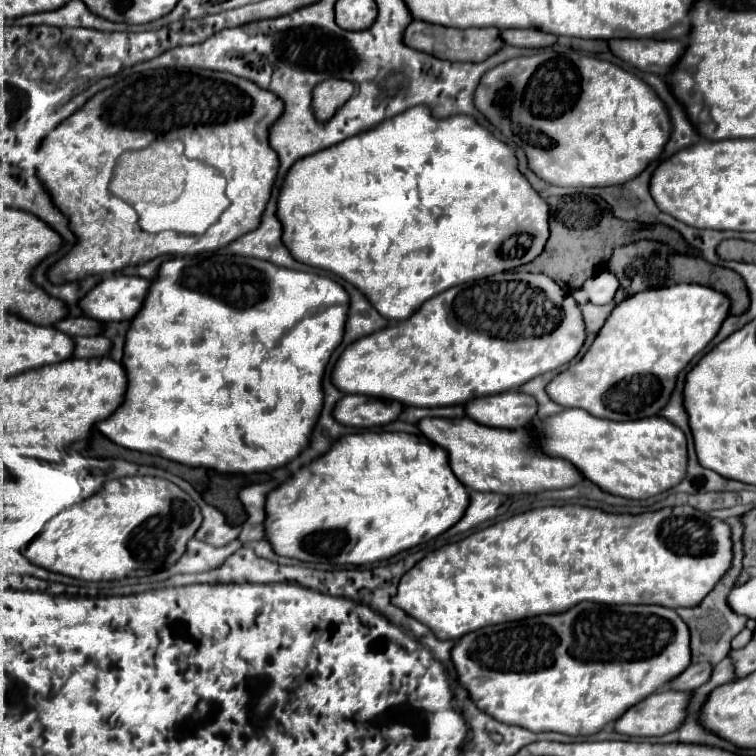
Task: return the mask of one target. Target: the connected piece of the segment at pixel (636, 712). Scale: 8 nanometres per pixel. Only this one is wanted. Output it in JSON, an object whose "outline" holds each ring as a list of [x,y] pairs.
{"outline":[[[663,689],[631,707],[617,723],[615,731],[631,737],[659,737],[673,733],[687,719],[693,693]]]}

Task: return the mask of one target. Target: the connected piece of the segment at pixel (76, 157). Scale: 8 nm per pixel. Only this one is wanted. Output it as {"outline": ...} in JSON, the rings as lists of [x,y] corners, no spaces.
{"outline":[[[157,69],[135,73],[97,93],[85,107],[51,131],[37,153],[37,177],[43,179],[57,207],[63,213],[67,211],[71,229],[79,239],[73,251],[51,267],[49,281],[63,285],[89,275],[115,273],[125,267],[143,265],[149,259],[167,255],[159,253],[157,243],[153,249],[149,247],[147,233],[139,227],[133,207],[113,197],[107,189],[107,175],[113,175],[117,159],[125,151],[143,149],[155,139],[183,141],[187,159],[203,161],[227,179],[231,205],[207,233],[197,239],[191,237],[193,255],[219,251],[227,243],[251,233],[251,229],[259,225],[259,217],[263,217],[263,209],[271,199],[277,179],[279,157],[269,145],[269,129],[279,121],[283,111],[283,101],[271,91],[231,73],[209,69]]]}

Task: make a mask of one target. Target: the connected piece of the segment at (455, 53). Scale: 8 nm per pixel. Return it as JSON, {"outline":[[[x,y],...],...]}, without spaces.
{"outline":[[[413,21],[403,35],[405,45],[425,51],[433,57],[439,59],[447,59],[447,61],[471,61],[471,63],[479,63],[487,57],[491,57],[493,53],[497,53],[505,41],[501,39],[501,31],[495,27],[485,27],[485,29],[453,29],[453,27],[443,27],[443,25],[431,25],[425,21]]]}

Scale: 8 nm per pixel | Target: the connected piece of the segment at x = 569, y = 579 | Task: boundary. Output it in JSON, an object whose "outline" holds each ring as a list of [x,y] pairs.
{"outline":[[[581,505],[541,507],[499,521],[459,543],[445,545],[425,555],[399,583],[395,605],[423,621],[439,639],[453,639],[507,621],[531,615],[561,613],[579,601],[603,605],[655,603],[671,609],[699,605],[717,585],[719,577],[733,565],[731,527],[715,517],[703,515],[689,505],[665,507],[655,513],[621,515]]]}

